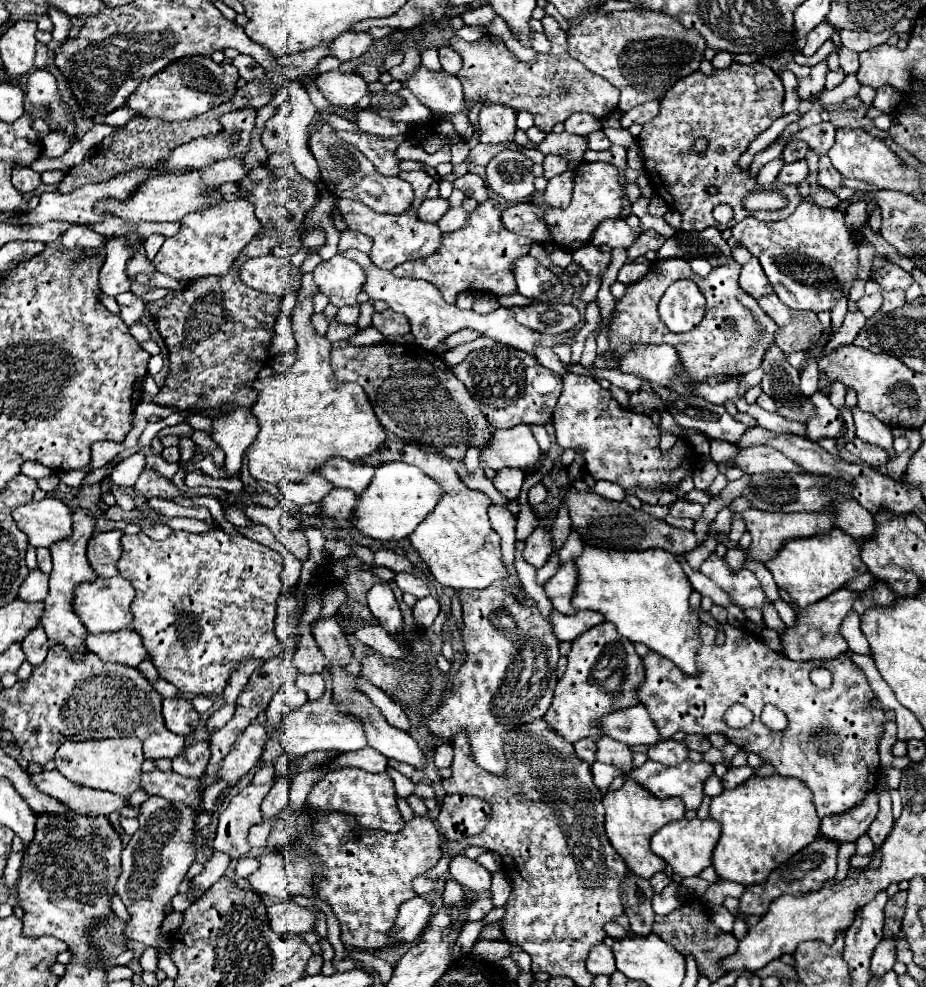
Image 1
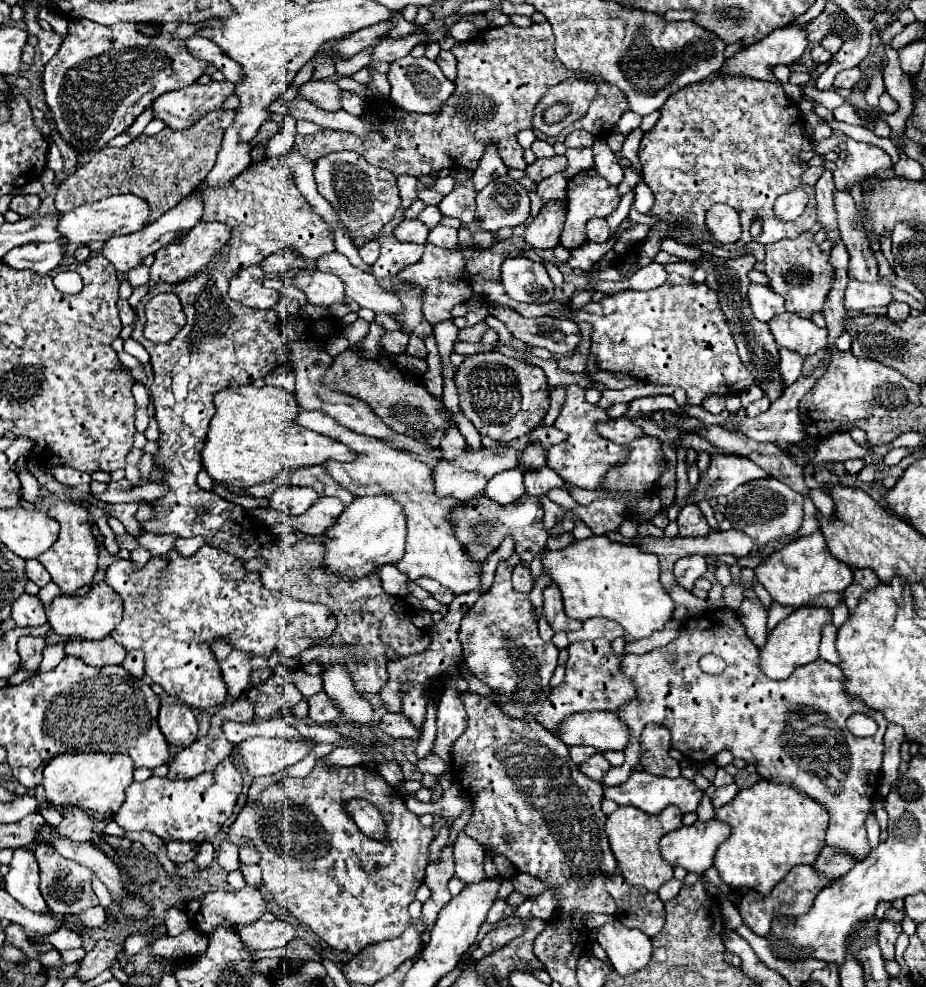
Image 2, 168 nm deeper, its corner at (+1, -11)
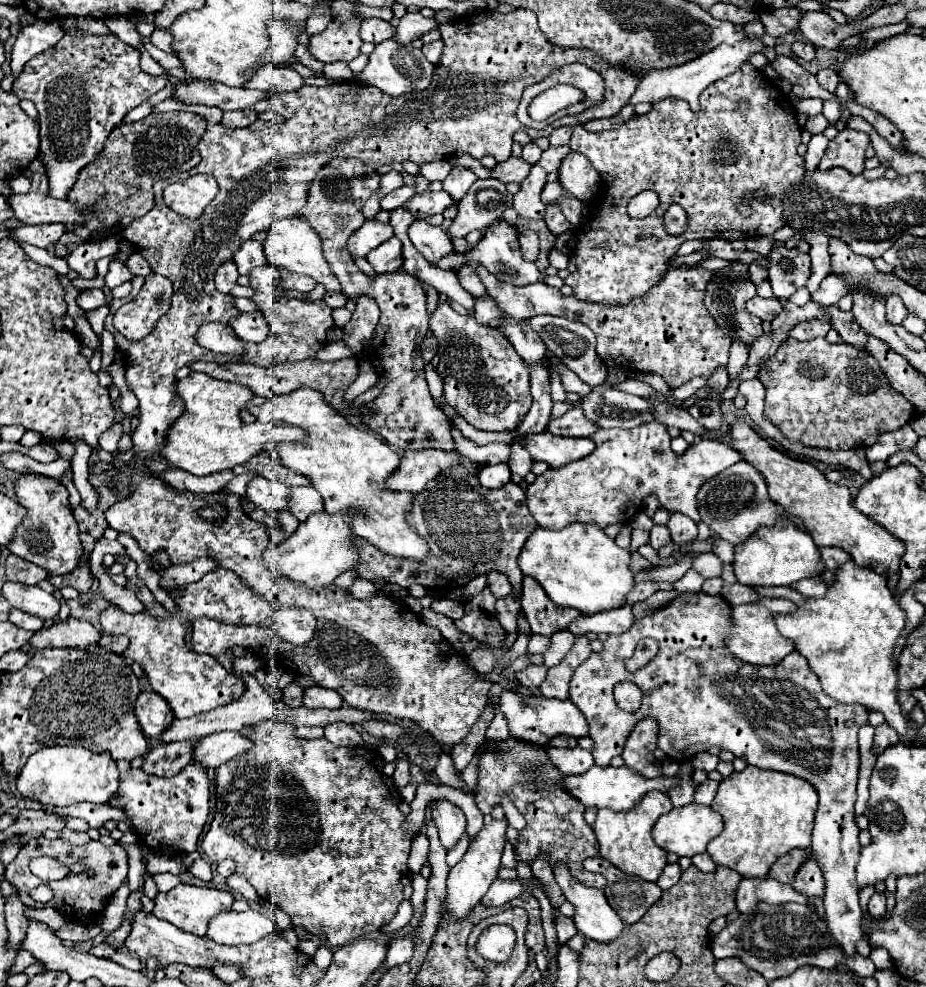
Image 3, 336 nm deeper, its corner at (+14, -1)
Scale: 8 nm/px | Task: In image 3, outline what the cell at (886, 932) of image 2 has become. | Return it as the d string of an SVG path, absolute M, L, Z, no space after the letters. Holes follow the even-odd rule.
M874 893L868 901L868 911L872 917L882 917L886 913L886 897L884 893Z

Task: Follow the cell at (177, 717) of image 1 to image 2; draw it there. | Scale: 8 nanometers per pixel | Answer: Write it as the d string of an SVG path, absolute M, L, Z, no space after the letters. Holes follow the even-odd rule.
M161 705L159 709L159 727L173 747L187 747L197 739L199 725L195 713L183 705Z

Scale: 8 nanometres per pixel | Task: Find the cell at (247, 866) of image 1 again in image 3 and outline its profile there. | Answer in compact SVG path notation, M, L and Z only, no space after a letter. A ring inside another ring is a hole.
M200 858L196 860L189 868L189 871L197 878L204 881L211 881L213 878L213 871L211 864L205 859Z

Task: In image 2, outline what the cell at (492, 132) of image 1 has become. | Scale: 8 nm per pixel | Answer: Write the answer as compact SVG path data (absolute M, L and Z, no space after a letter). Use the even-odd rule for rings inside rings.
M487 143L487 147L483 151L483 157L479 161L479 167L473 173L475 189L481 191L489 181L505 175L507 171L509 169L507 169L507 165L503 163L503 159L499 155L499 147L495 147L495 143Z

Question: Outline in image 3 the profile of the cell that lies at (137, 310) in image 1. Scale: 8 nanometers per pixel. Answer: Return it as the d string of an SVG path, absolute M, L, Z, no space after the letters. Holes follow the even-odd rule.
M88 289L78 295L78 305L82 309L96 309L106 305L106 295L100 289Z

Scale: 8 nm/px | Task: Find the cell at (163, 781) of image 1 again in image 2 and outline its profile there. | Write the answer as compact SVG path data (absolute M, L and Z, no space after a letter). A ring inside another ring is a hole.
M235 757L223 759L213 771L197 775L195 779L171 781L151 777L143 783L133 783L127 789L127 799L113 819L127 831L151 831L163 841L211 841L219 827L231 817L235 803L243 791L243 775L235 763Z

